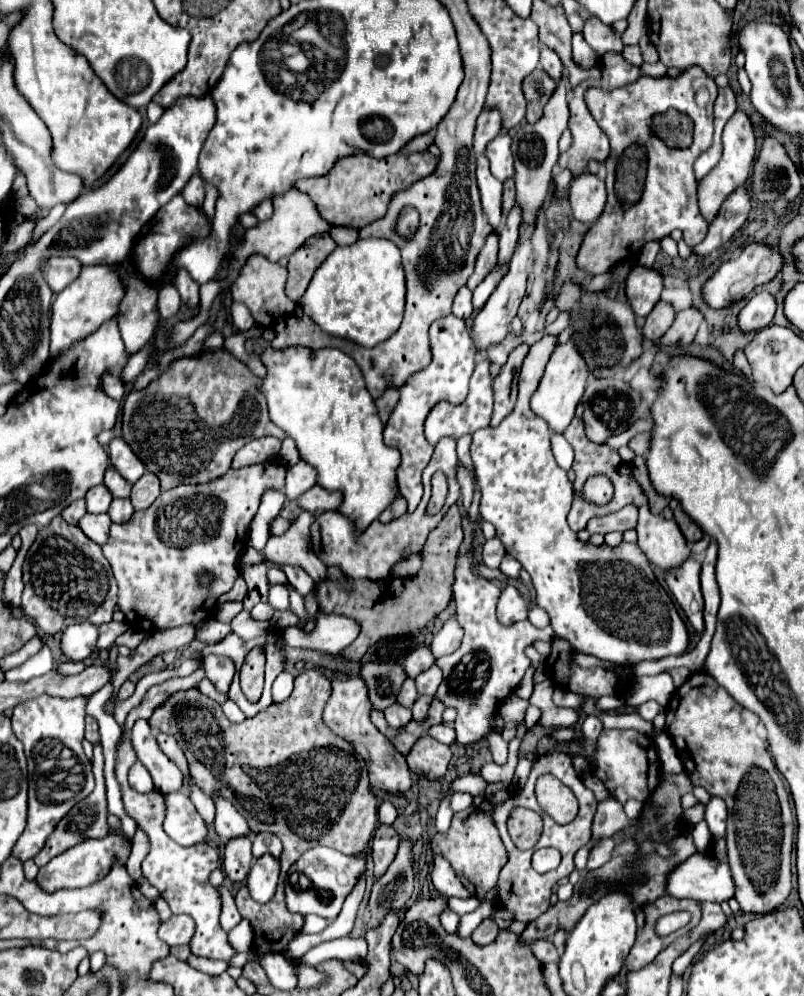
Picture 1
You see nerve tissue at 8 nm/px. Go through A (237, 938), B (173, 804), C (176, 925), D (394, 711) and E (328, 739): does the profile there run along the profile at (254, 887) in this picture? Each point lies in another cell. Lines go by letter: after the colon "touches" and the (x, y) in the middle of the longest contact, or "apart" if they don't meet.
A: apart
B: apart
C: apart
D: apart
E: touches (275, 887)

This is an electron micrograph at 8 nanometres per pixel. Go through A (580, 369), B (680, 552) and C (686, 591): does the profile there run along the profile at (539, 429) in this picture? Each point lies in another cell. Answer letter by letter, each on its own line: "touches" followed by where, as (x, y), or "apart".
A: touches (536, 390)
B: touches (644, 553)
C: touches (675, 603)

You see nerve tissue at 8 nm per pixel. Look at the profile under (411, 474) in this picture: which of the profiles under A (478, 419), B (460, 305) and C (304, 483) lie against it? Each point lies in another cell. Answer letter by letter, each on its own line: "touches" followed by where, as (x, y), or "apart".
A: touches (448, 402)
B: touches (458, 317)
C: apart

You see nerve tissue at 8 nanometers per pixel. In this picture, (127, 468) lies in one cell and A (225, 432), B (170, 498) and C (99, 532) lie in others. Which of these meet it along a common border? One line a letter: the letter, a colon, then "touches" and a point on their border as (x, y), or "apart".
A: touches (134, 453)
B: apart
C: apart

